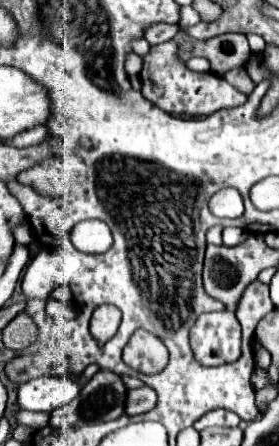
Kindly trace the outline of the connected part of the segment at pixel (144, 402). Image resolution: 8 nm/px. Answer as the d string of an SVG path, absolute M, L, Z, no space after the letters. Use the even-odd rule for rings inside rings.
M149 386L127 390L127 400L125 400L125 414L127 416L149 412L155 406L157 406L157 394Z

